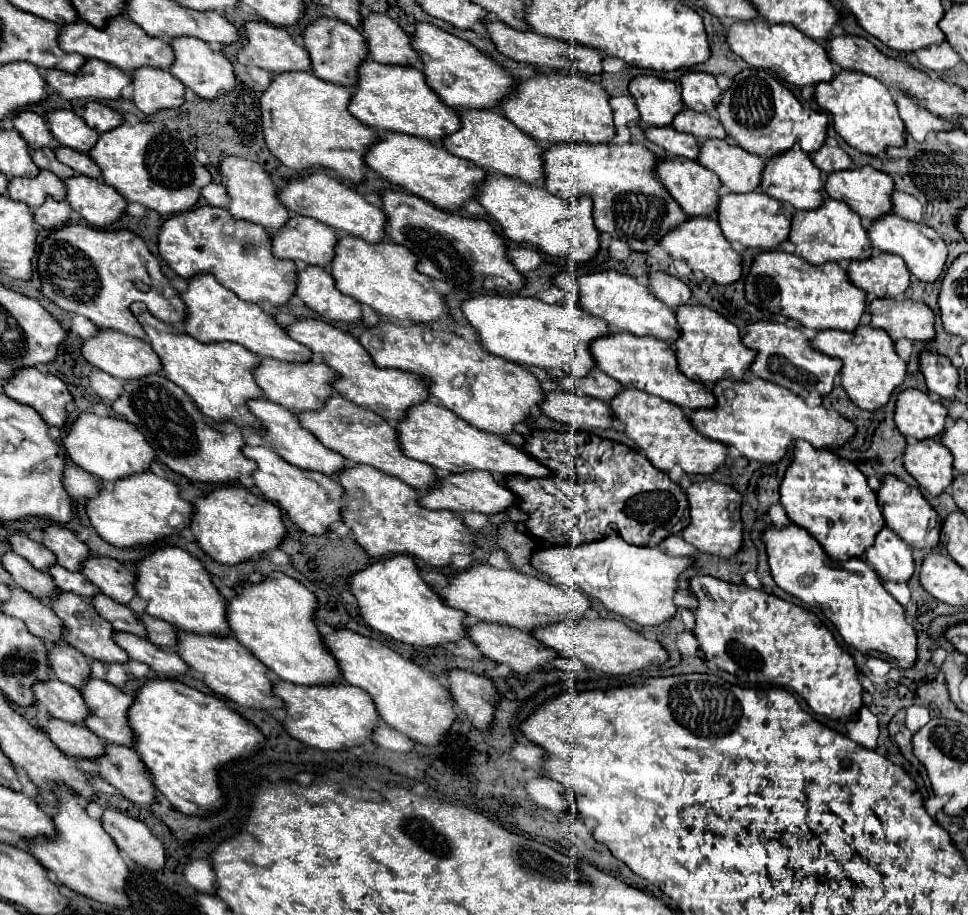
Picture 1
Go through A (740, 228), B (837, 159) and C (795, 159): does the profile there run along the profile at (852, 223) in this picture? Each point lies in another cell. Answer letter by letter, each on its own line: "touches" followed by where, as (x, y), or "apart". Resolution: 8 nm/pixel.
A: touches (790, 225)
B: apart
C: touches (812, 209)

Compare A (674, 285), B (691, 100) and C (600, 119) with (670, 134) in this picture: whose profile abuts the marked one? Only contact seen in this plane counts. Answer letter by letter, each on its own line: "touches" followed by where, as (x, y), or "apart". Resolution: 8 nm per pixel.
A: apart
B: apart
C: apart

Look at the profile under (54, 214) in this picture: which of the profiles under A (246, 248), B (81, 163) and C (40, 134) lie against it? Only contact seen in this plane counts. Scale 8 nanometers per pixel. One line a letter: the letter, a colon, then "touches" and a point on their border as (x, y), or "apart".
A: apart
B: apart
C: apart

